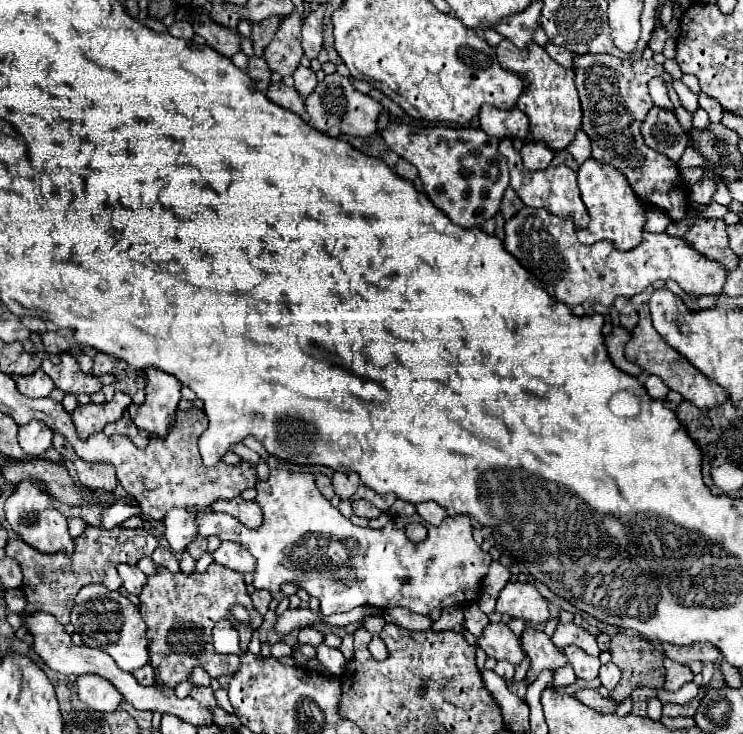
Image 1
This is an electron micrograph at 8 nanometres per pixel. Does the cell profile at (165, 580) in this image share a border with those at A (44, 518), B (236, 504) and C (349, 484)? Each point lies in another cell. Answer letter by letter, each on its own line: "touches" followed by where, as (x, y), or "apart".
A: apart
B: apart
C: apart

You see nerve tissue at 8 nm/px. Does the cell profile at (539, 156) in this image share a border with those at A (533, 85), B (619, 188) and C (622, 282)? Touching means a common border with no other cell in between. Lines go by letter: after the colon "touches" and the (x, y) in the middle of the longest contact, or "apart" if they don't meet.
A: touches (545, 144)
B: apart
C: apart

